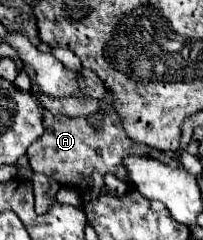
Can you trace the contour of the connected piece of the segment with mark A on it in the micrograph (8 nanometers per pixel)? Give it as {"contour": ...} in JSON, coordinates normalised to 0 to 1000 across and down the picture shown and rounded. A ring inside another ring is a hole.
{"contour":[[[197,438],[197,454],[217,471],[217,563],[197,579],[177,579],[138,621],[148,696],[177,721],[217,721],[217,729],[276,746],[296,771],[374,779],[414,738],[443,738],[453,713],[493,713],[502,729],[562,721],[581,746],[621,754],[631,721],[621,721],[621,704],[601,688],[601,663],[621,646],[739,646],[739,654],[768,654],[768,663],[788,663],[808,679],[837,679],[857,696],[877,696],[877,679],[887,679],[877,663],[808,654],[788,629],[749,629],[739,613],[650,588],[611,554],[601,521],[562,521],[552,513],[532,471],[512,471],[502,538],[463,546],[414,488],[345,496],[345,488],[315,488],[315,479],[256,479],[207,438]]]}

